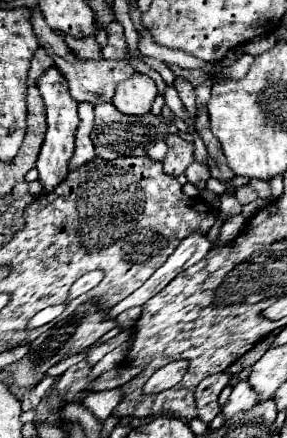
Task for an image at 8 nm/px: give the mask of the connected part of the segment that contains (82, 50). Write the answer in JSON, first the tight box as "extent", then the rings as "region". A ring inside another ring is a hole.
{"extent":[56,30,103,61],"region":[[[59,30],[56,31],[56,34],[65,39],[65,43],[75,51],[75,55],[81,61],[97,61],[97,59],[103,57],[101,55],[101,47],[95,41],[95,35],[93,37],[85,37],[85,39],[75,39],[75,37],[69,37],[67,34],[63,35]]]}

